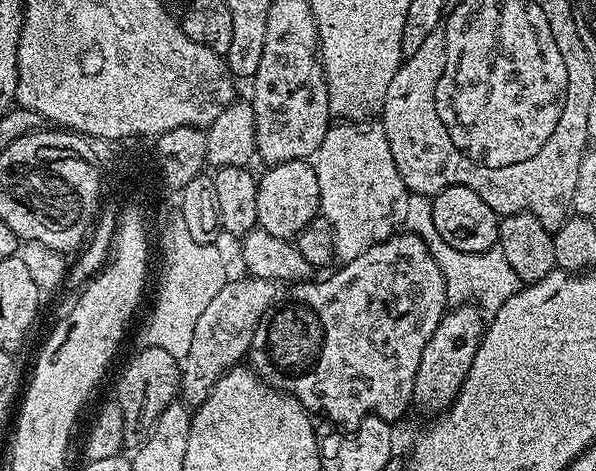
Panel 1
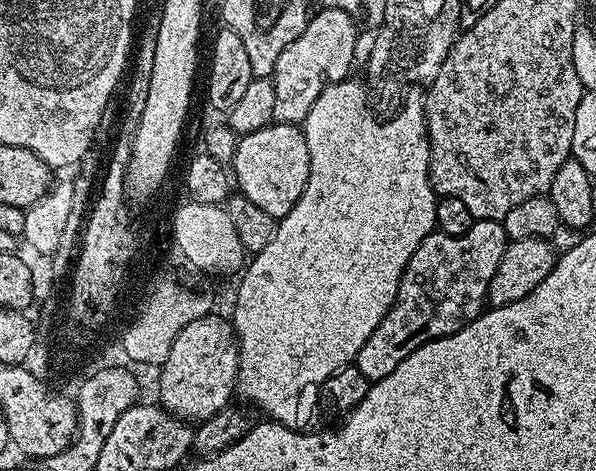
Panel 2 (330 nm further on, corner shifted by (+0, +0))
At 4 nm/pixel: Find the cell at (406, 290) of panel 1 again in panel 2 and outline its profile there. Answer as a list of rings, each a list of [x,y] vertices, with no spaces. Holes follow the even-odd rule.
[[[478,220],[461,236],[447,236],[434,230],[421,242],[410,258],[400,279],[396,301],[378,322],[374,334],[366,338],[366,346],[358,350],[354,366],[368,381],[375,382],[394,374],[398,362],[418,346],[462,330],[485,311],[490,278],[502,262],[502,254],[510,243],[503,223],[498,220]]]

